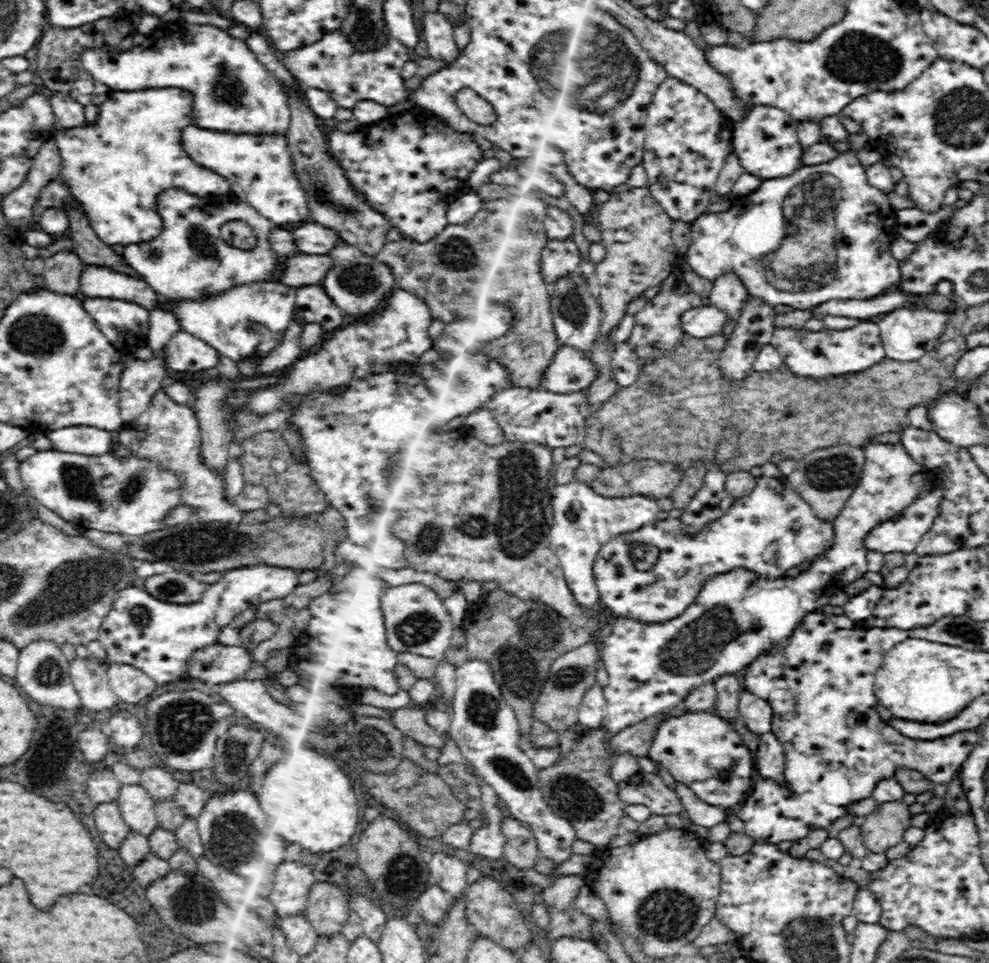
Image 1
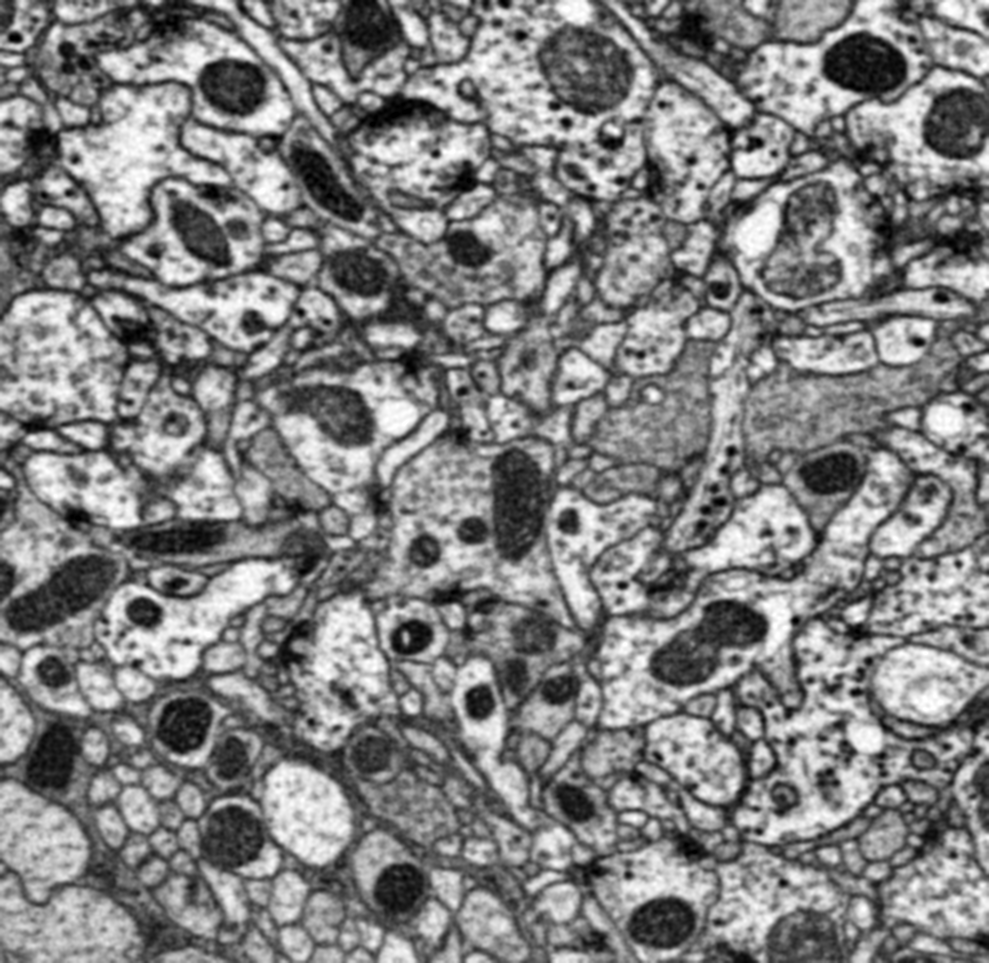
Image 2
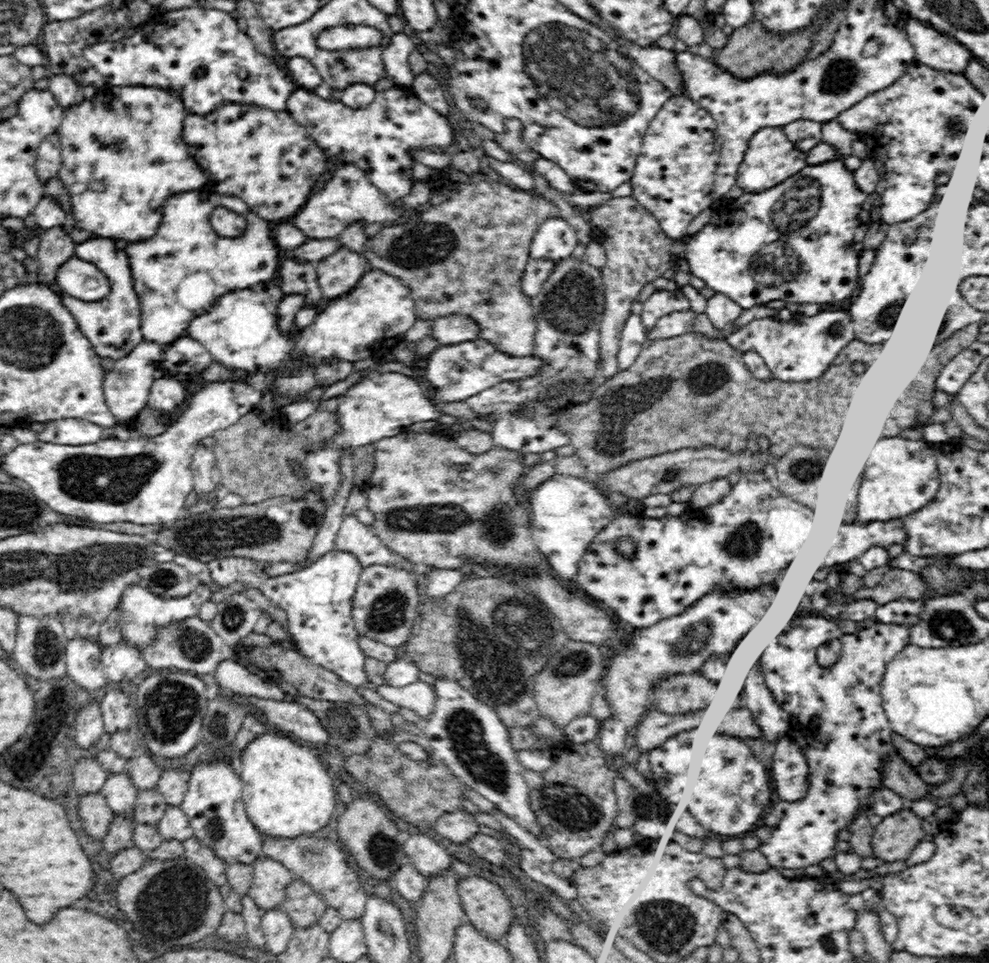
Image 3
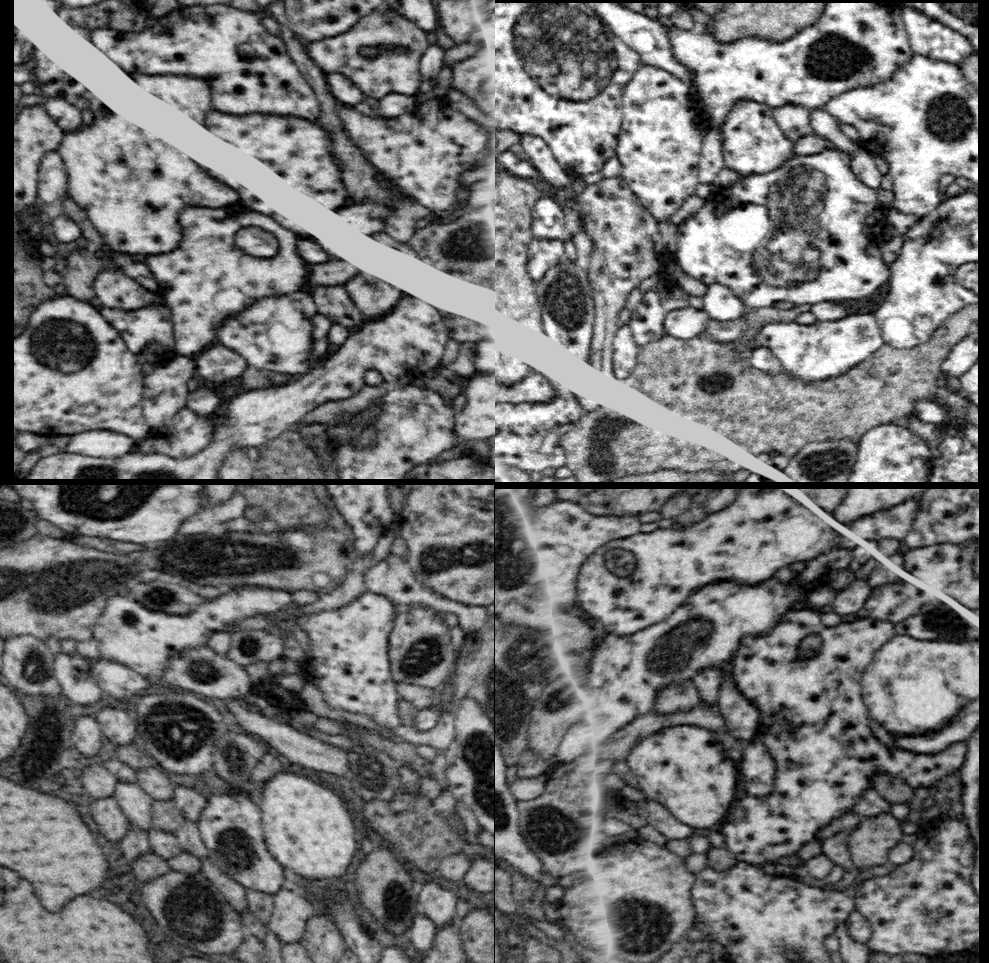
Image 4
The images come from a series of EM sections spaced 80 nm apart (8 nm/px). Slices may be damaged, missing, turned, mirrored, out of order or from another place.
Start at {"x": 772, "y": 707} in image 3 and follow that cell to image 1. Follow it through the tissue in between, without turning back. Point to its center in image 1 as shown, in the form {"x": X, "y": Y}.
{"x": 754, "y": 712}

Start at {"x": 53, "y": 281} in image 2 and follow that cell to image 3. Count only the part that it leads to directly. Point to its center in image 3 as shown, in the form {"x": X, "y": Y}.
{"x": 54, "y": 248}

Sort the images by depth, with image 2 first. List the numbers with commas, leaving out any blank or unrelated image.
2, 1, 4, 3

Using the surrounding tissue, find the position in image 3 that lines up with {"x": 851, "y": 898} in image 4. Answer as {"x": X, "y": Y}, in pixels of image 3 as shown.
{"x": 877, "y": 896}

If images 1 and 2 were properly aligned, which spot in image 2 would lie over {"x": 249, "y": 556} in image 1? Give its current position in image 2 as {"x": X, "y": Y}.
{"x": 251, "y": 551}

